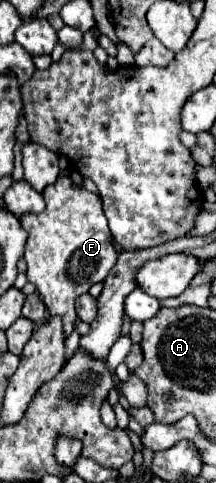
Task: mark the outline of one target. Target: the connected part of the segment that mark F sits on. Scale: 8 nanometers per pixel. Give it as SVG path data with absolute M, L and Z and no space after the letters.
M60 176L42 192L46 210L20 218L28 232L24 260L28 264L28 282L36 284L48 312L62 316L64 332L70 336L76 320L76 298L86 294L94 282L102 282L118 260L118 250L112 244L102 200L84 186L74 184L68 176Z

